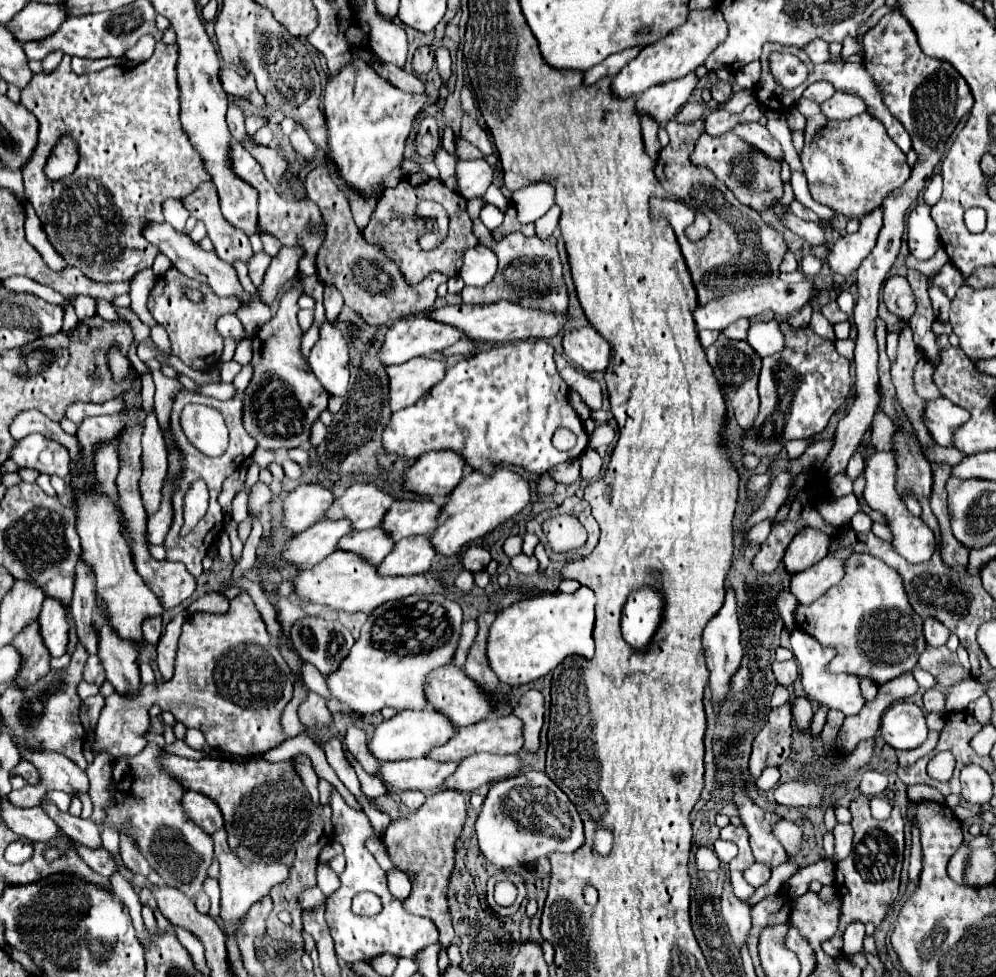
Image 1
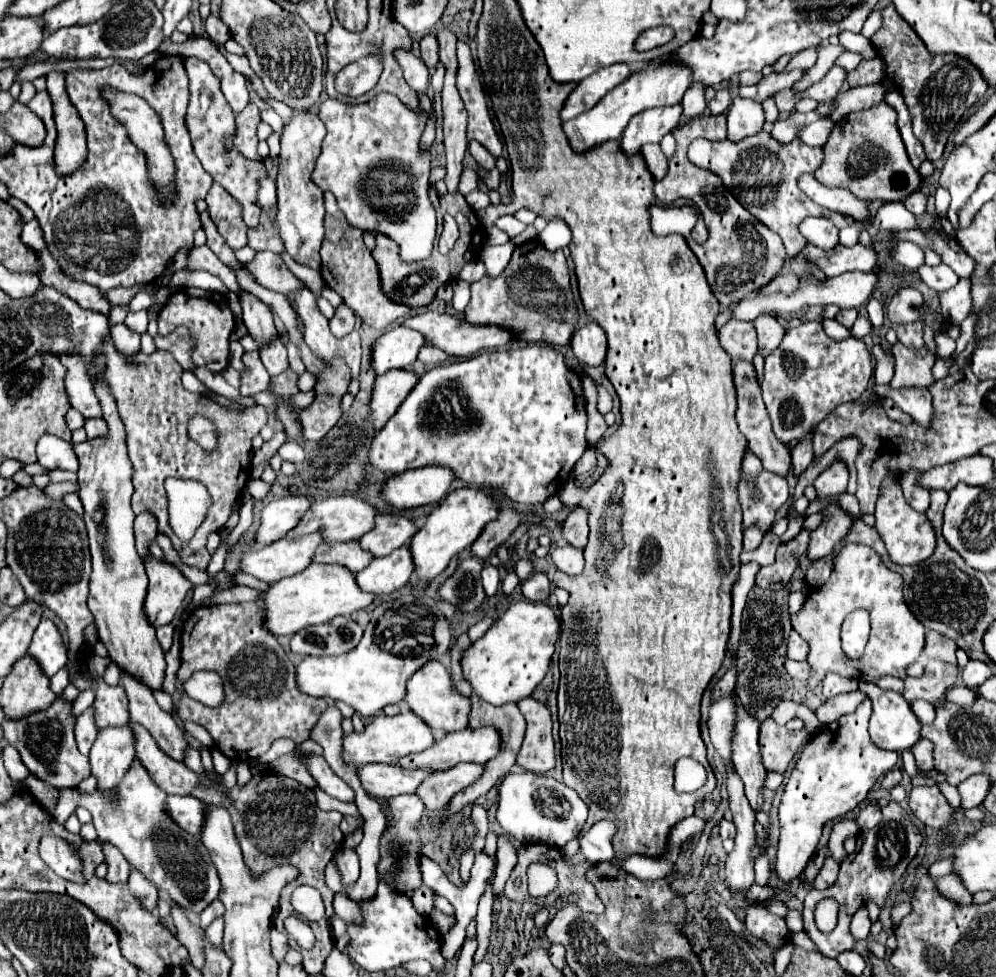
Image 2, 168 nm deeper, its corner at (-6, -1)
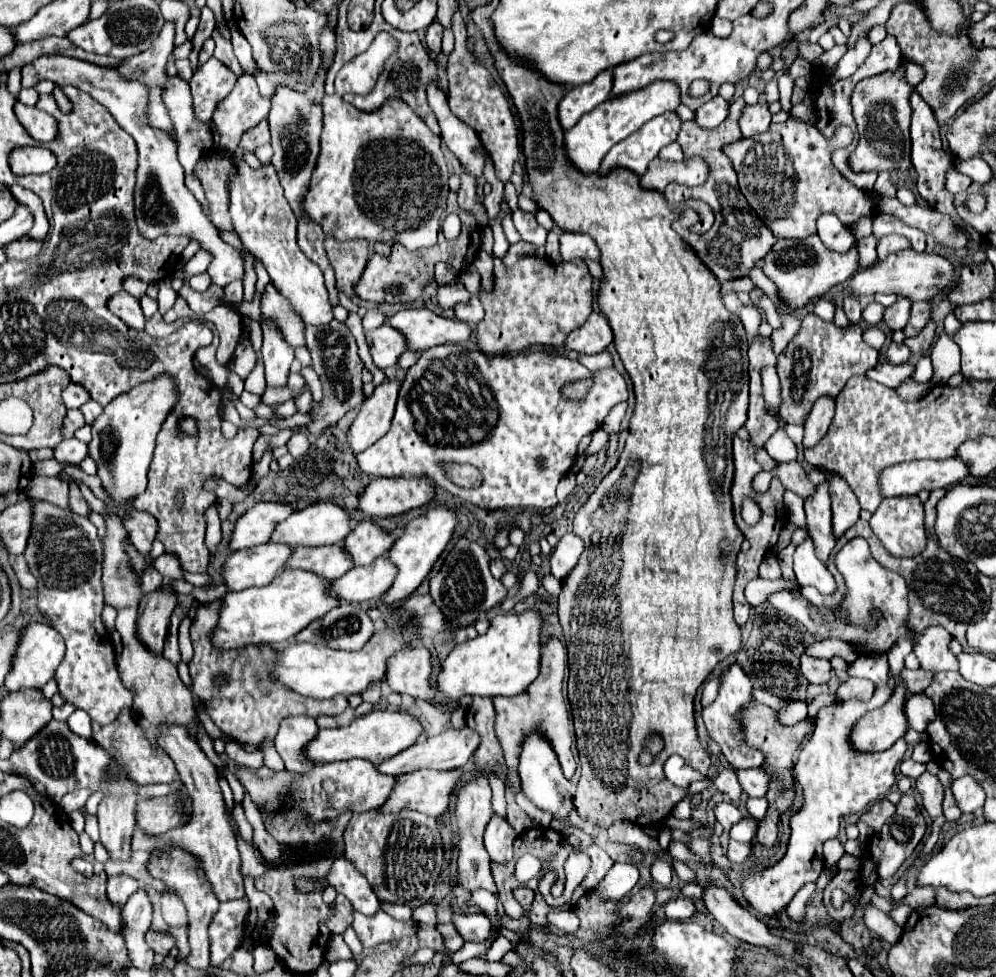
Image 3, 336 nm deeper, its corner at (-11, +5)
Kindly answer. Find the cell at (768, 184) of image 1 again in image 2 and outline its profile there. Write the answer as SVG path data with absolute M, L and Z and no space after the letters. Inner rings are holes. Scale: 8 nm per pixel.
M760 131L752 137L746 137L738 143L732 141L708 141L708 139L696 139L688 147L688 159L698 165L714 171L720 175L728 191L740 201L744 209L748 209L760 223L764 223L768 229L776 231L786 247L788 255L796 255L804 247L804 237L798 231L798 225L808 215L826 215L832 217L830 209L824 209L816 205L810 197L806 197L798 189L798 179L804 173L816 173L816 169L822 165L824 151L822 147L810 147L800 139L794 139L790 143L776 141L770 133Z

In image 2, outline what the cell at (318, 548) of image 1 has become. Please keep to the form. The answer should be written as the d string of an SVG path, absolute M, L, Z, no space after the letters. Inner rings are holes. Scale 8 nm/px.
M288 535L262 549L248 551L240 559L240 569L242 573L248 573L270 585L304 571L310 565L310 555L314 555L320 543L322 539L318 539L318 535Z

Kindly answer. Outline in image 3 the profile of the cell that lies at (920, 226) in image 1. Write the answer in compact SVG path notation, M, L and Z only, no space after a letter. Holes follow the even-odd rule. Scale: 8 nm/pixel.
M885 235L879 239L877 243L877 257L879 259L885 259L887 255L895 253L895 251L903 251L903 249L911 249L911 243L907 237L903 235Z

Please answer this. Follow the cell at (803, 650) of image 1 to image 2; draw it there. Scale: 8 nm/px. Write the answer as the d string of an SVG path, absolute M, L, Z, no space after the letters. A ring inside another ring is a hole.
M866 699L854 713L842 715L838 722L823 725L817 737L804 745L780 803L780 843L774 865L778 883L790 885L796 877L800 877L816 853L824 825L856 809L868 797L878 777L896 765L896 751L884 751L870 743L870 715L872 703Z

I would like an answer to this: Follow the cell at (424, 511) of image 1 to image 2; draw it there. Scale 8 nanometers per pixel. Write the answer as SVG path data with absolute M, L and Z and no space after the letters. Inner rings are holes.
M376 515L374 529L360 537L360 547L372 553L372 557L384 557L406 545L414 531L418 531L418 527L406 517Z

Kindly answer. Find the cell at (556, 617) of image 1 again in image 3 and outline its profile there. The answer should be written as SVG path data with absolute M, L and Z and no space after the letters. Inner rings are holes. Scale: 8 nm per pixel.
M529 607L519 615L495 615L485 635L457 643L447 655L447 661L443 661L441 673L437 675L439 691L451 701L459 701L461 695L513 697L515 693L523 693L523 689L527 689L527 685L539 675L541 629L543 617L535 607Z

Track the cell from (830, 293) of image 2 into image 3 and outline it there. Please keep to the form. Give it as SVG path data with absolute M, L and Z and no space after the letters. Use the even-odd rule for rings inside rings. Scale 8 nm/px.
M899 251L883 261L877 261L867 269L861 269L849 281L849 291L859 299L867 299L875 293L895 293L897 297L909 297L911 301L929 301L941 295L953 283L955 283L955 269L951 261L947 261L945 257L939 257L935 253Z

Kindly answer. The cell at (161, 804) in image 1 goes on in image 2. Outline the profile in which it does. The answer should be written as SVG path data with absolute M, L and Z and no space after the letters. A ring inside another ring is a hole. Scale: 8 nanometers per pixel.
M134 761L128 775L124 775L122 783L118 785L118 791L106 791L106 797L98 795L98 791L60 791L56 821L64 825L76 807L86 807L94 817L94 827L102 841L116 845L132 869L140 871L148 881L152 881L158 891L166 891L172 903L190 909L194 915L200 915L218 897L218 875L214 871L214 863L210 863L206 847L202 847L202 841L196 835L176 827L166 811L162 811L164 799L166 793L156 787L146 769Z

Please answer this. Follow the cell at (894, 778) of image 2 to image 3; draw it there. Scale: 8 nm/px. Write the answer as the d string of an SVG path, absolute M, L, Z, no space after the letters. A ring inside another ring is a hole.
M905 759L905 761L901 761L901 773L905 775L905 777L909 777L909 779L917 779L921 773L925 773L925 765L923 763L915 763L913 759Z

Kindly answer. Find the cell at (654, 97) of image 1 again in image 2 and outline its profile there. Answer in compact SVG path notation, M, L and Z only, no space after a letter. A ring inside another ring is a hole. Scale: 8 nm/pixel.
M658 107L644 111L642 115L636 115L630 125L626 127L620 147L626 155L636 155L640 153L642 145L646 143L660 143L666 133L678 127L682 115L682 107Z

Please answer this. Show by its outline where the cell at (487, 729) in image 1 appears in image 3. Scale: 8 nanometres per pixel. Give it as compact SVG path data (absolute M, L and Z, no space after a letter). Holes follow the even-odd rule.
M461 727L461 729L447 729L443 731L441 735L435 735L435 737L429 737L425 739L423 743L419 741L417 745L397 753L395 757L383 761L377 769L381 773L387 773L387 775L403 775L403 773L413 773L417 769L439 769L439 771L449 771L449 769L459 769L463 767L471 757L473 753L477 751L481 743L481 737L479 733L475 733L473 729L469 727Z

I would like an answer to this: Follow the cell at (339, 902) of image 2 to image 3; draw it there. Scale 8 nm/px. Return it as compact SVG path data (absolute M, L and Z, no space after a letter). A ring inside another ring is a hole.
M353 909L353 929L357 931L359 941L367 949L375 949L379 945L393 943L401 937L415 935L413 921L397 921L381 909L379 909L379 913L375 913L371 917L363 917L363 915L355 913L355 909Z

